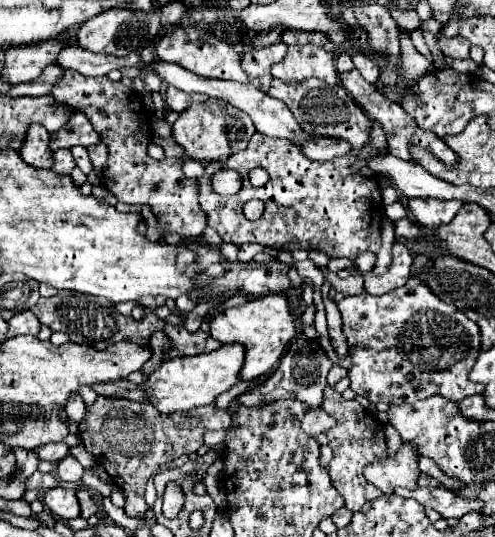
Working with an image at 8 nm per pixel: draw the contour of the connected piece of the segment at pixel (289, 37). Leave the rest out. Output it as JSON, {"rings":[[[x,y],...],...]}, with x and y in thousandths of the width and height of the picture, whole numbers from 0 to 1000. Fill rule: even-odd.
{"rings":[[[578,56],[578,60],[570,60],[566,78],[574,78],[574,82],[638,82],[638,86],[655,86],[659,82],[659,67],[642,63],[642,60]]]}

